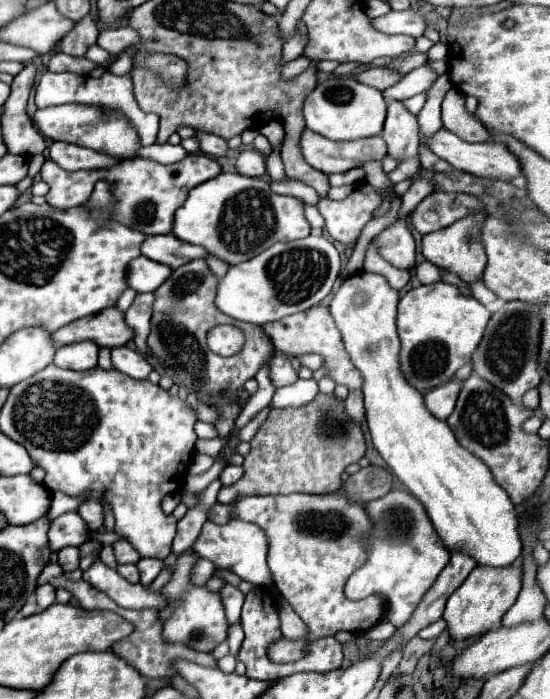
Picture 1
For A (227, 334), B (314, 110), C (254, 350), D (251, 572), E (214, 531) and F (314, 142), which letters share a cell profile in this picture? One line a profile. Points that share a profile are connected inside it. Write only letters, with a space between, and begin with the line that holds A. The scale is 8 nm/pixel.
A
B
C
D E
F

